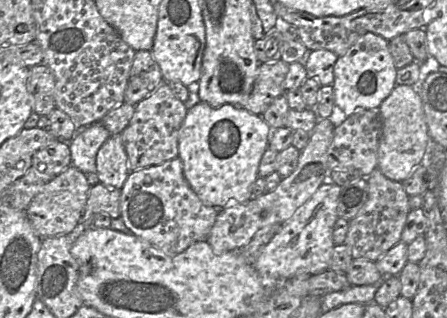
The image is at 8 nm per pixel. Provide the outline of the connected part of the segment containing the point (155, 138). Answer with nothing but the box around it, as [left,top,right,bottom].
[121,81,187,172]

